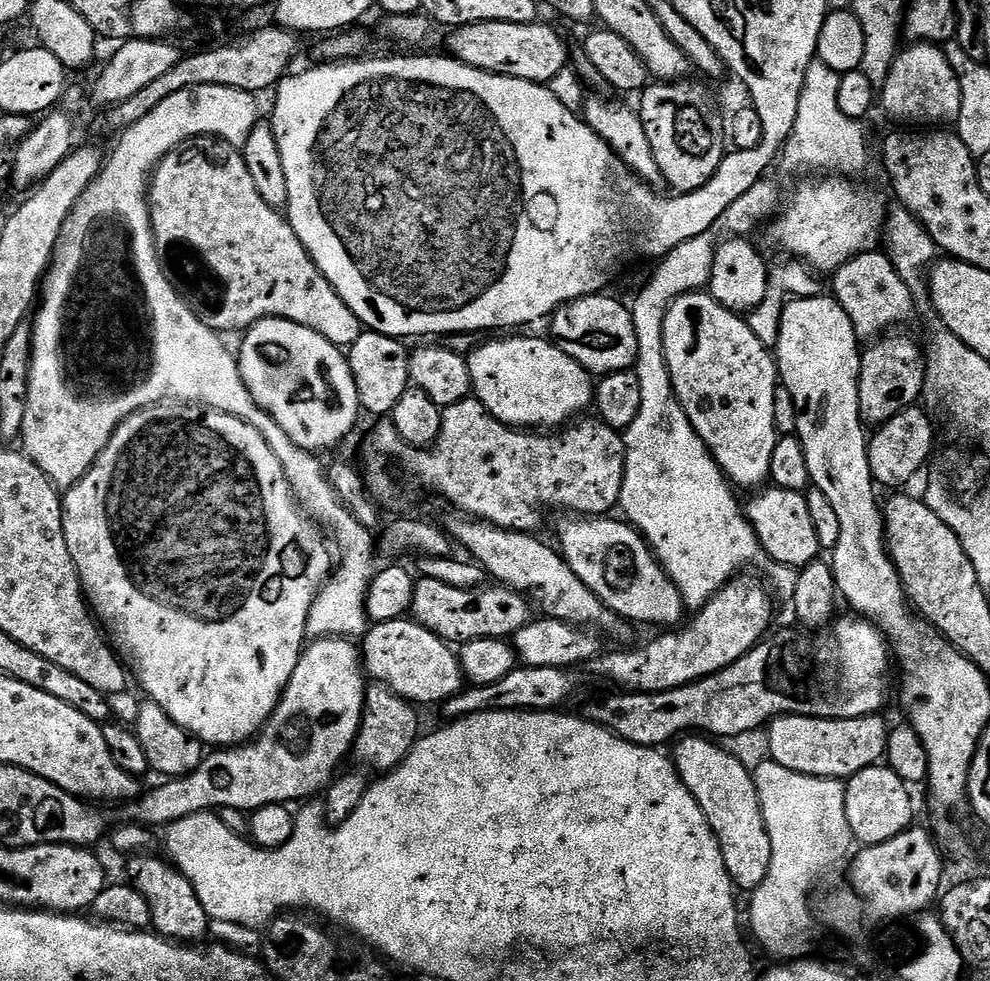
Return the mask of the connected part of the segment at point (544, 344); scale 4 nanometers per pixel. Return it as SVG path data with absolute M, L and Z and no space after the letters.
M520 334L505 335L508 336L505 340L488 340L485 344L484 341L477 343L476 347L467 353L466 359L475 399L481 400L488 413L501 420L503 424L510 424L513 428L525 430L552 430L587 413L594 404L593 373L586 371L551 339L539 340L536 336L516 335Z

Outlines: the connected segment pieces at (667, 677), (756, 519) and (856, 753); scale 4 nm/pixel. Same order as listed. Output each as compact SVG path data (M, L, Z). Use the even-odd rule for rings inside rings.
M737 574L719 588L695 613L689 628L664 630L657 640L625 652L601 651L586 664L587 670L630 692L665 692L730 667L769 635L772 624L771 591L756 576ZM677 631L677 632L676 632Z
M768 486L757 491L753 496L756 497L746 504L746 515L757 538L760 539L761 549L767 555L769 552L775 563L801 570L821 555L818 533L814 531L808 498L804 492Z
M792 713L776 716L767 727L770 758L796 773L847 780L885 757L889 729L884 718L880 714L856 719L820 719Z

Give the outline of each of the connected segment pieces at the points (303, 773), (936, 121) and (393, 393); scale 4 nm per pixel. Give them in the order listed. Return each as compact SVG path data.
M325 636L323 638L316 638L305 647L304 651L300 654L300 661L294 670L294 674L290 678L290 682L284 688L283 694L280 696L280 704L272 711L272 717L264 723L263 728L256 733L251 742L245 742L235 746L224 746L219 750L212 750L204 757L204 761L196 767L190 774L185 776L178 776L175 778L165 779L160 782L153 792L145 791L135 802L129 803L128 816L129 821L143 824L153 830L159 829L158 826L167 826L173 824L176 820L181 820L184 816L195 816L197 814L207 813L209 810L219 810L224 807L234 807L238 810L251 813L253 810L266 806L267 804L288 804L292 800L304 800L307 796L312 796L315 792L323 793L328 785L332 783L334 777L337 775L340 763L344 760L344 755L353 751L356 743L356 735L360 729L360 723L364 717L364 695L369 686L369 681L366 679L366 669L362 659L362 652L359 647L356 648L351 639L342 636Z
M912 44L897 55L878 100L894 119L904 123L901 125L948 126L956 121L960 113L962 90L943 47L935 44Z
M364 330L347 349L348 365L358 386L360 407L365 413L373 412L376 418L387 417L398 402L398 398L402 398L402 394L410 386L408 374L410 348L404 344L407 343L403 339Z

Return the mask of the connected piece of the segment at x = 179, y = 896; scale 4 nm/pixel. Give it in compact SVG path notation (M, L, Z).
M148 852L131 855L127 859L126 872L129 883L150 902L153 931L174 942L192 944L203 941L210 921L194 892L193 884L169 861L150 855Z

